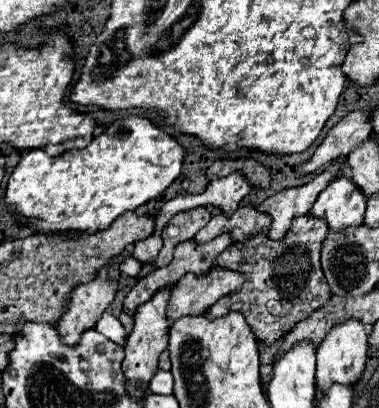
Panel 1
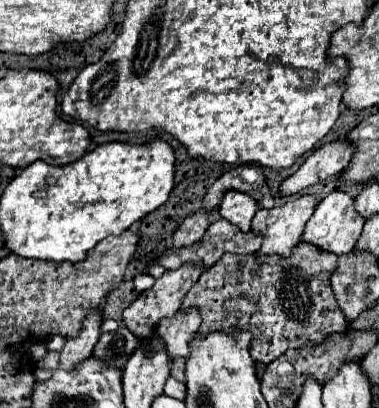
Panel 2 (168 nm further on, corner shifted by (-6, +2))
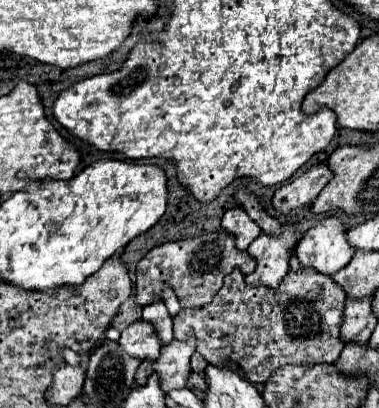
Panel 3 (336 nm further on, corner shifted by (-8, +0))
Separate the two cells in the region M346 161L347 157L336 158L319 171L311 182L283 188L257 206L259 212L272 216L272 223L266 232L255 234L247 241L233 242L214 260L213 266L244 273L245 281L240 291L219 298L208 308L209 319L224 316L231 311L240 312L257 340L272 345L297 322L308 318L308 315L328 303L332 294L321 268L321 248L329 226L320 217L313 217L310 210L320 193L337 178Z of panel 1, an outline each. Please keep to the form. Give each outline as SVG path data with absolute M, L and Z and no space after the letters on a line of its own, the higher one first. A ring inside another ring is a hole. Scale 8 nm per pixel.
M338 157L319 171L311 182L283 188L258 205L259 212L272 216L272 223L266 231L267 236L273 240L281 240L288 233L295 217L310 213L320 193L337 178L342 164L346 161L347 157Z
M308 213L295 217L288 233L281 240L273 240L266 232L260 232L247 241L233 242L214 260L213 266L244 273L245 281L240 291L219 298L208 308L209 319L224 316L231 311L240 312L257 340L272 345L297 322L325 306L332 296L321 268L321 248L328 230L329 226L324 220Z

